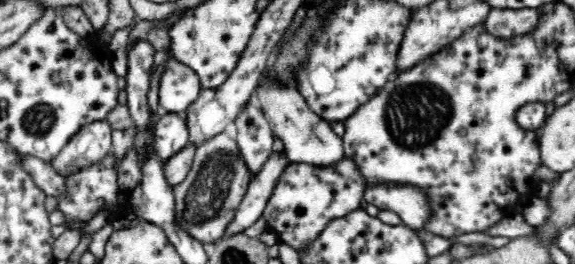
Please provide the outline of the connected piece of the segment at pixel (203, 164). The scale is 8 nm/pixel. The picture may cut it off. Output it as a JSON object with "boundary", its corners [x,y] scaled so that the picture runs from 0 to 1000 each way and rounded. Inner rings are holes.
{"boundary":[[[398,466],[388,500],[343,553],[325,674],[303,708],[306,845],[363,939],[390,894],[438,674],[410,534],[409,473]]]}

